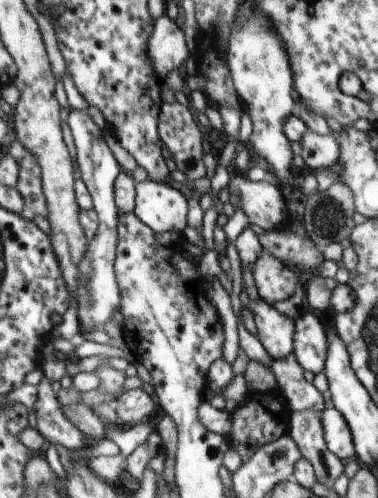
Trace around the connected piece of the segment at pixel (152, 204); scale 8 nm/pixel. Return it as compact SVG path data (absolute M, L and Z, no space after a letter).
M147 179L136 184L136 207L134 213L155 233L175 232L182 234L187 228L187 198L186 196L171 184L158 183Z

